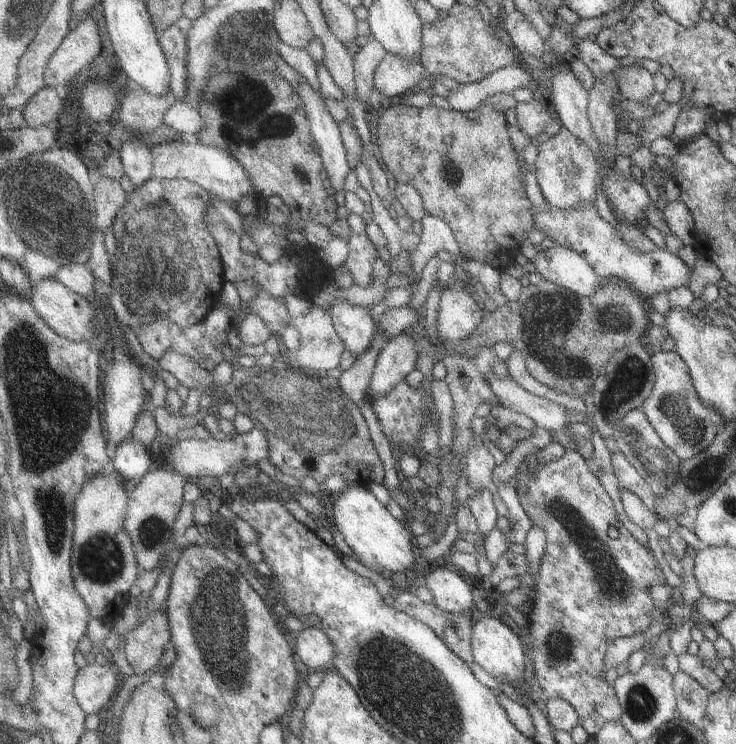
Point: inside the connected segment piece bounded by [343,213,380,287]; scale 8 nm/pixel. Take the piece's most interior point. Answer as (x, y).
(364, 254)

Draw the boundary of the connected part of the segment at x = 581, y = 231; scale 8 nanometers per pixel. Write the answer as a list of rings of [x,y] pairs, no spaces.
[[[594,203],[586,204],[578,210],[564,210],[548,204],[544,207],[533,206],[532,222],[534,230],[540,230],[545,237],[548,236],[554,242],[554,247],[564,246],[582,254],[601,281],[624,280],[646,301],[651,301],[658,292],[686,285],[693,271],[677,254],[660,248],[652,252],[641,252],[632,241],[624,242],[618,226],[612,226],[600,217]]]

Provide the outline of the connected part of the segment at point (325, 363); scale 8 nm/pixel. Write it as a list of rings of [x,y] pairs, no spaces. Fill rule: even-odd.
[[[313,305],[299,322],[302,334],[302,350],[290,351],[298,368],[306,373],[324,375],[340,366],[346,342],[341,339],[330,309]]]

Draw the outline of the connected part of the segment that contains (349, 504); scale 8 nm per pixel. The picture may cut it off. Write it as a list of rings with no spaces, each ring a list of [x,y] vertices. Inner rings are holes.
[[[352,486],[342,494],[331,495],[334,522],[344,534],[351,547],[355,559],[366,567],[382,568],[384,574],[390,572],[406,572],[414,566],[414,533],[406,528],[404,520],[400,521],[384,506],[376,494],[367,486]]]

